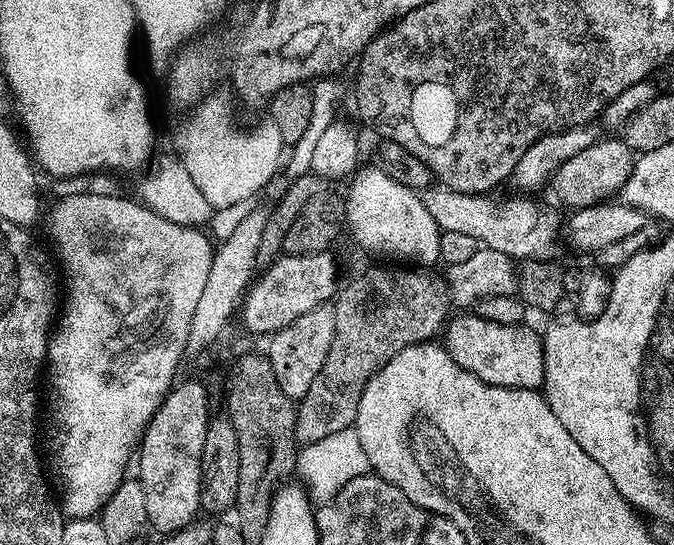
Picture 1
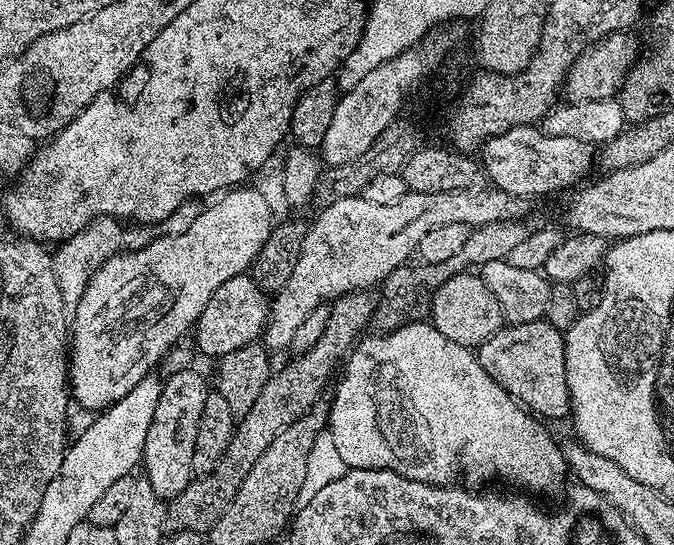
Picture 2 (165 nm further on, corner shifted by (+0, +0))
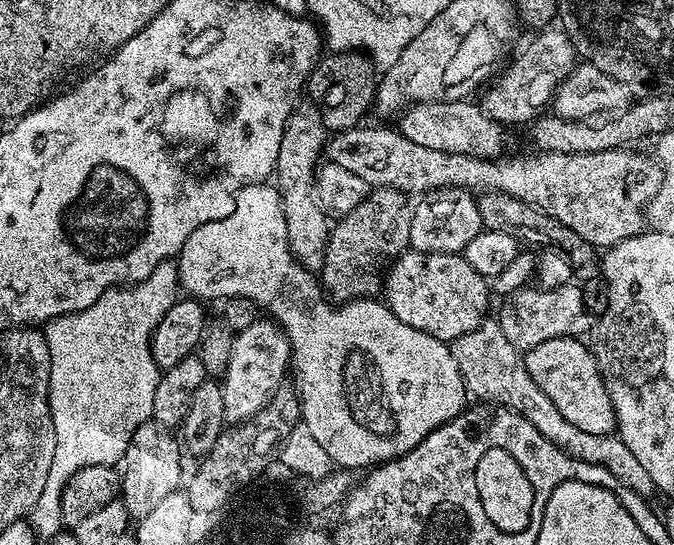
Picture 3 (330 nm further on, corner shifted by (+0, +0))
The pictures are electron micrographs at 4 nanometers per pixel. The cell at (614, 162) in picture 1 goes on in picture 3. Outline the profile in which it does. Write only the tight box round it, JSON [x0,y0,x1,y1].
[398,99,505,160]

